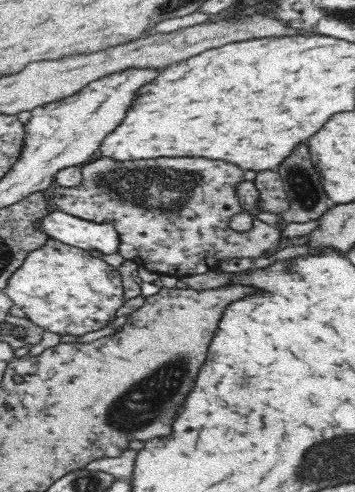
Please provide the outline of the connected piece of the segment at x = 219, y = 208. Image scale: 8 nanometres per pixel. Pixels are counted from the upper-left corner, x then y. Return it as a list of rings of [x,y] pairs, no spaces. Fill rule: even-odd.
[[[100,157],[94,161],[86,164],[80,168],[82,172],[82,181],[79,186],[64,187],[54,185],[50,191],[52,193],[52,201],[59,210],[70,214],[71,216],[93,221],[97,224],[111,223],[115,227],[115,231],[119,234],[120,239],[120,252],[123,259],[128,259],[135,262],[139,267],[144,267],[158,273],[160,275],[171,275],[177,278],[183,276],[193,276],[193,274],[205,274],[209,270],[216,270],[220,264],[226,259],[232,258],[250,258],[257,259],[264,256],[264,253],[275,252],[280,243],[280,231],[275,227],[255,218],[253,219],[253,226],[251,230],[247,230],[245,234],[240,234],[235,230],[231,229],[229,222],[231,217],[235,214],[239,214],[244,211],[244,208],[239,202],[239,197],[235,190],[239,182],[245,181],[243,173],[245,170],[239,168],[235,164],[229,164],[229,162],[213,162],[209,158],[151,158],[151,160],[128,160],[128,161],[117,161],[109,157]]]

